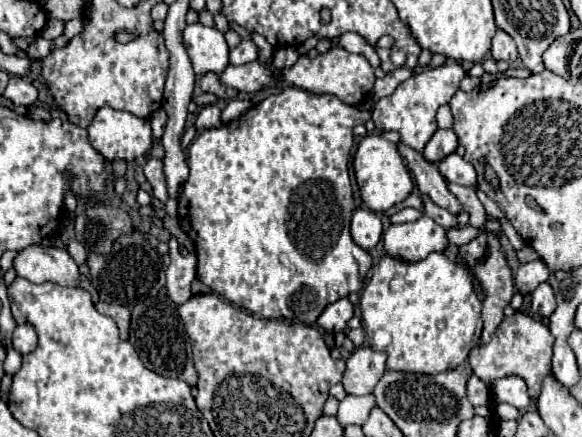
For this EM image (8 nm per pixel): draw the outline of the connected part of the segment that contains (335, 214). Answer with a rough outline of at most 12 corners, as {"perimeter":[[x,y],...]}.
{"perimeter":[[286,87],[188,149],[196,273],[314,325],[362,289],[352,127]]}

